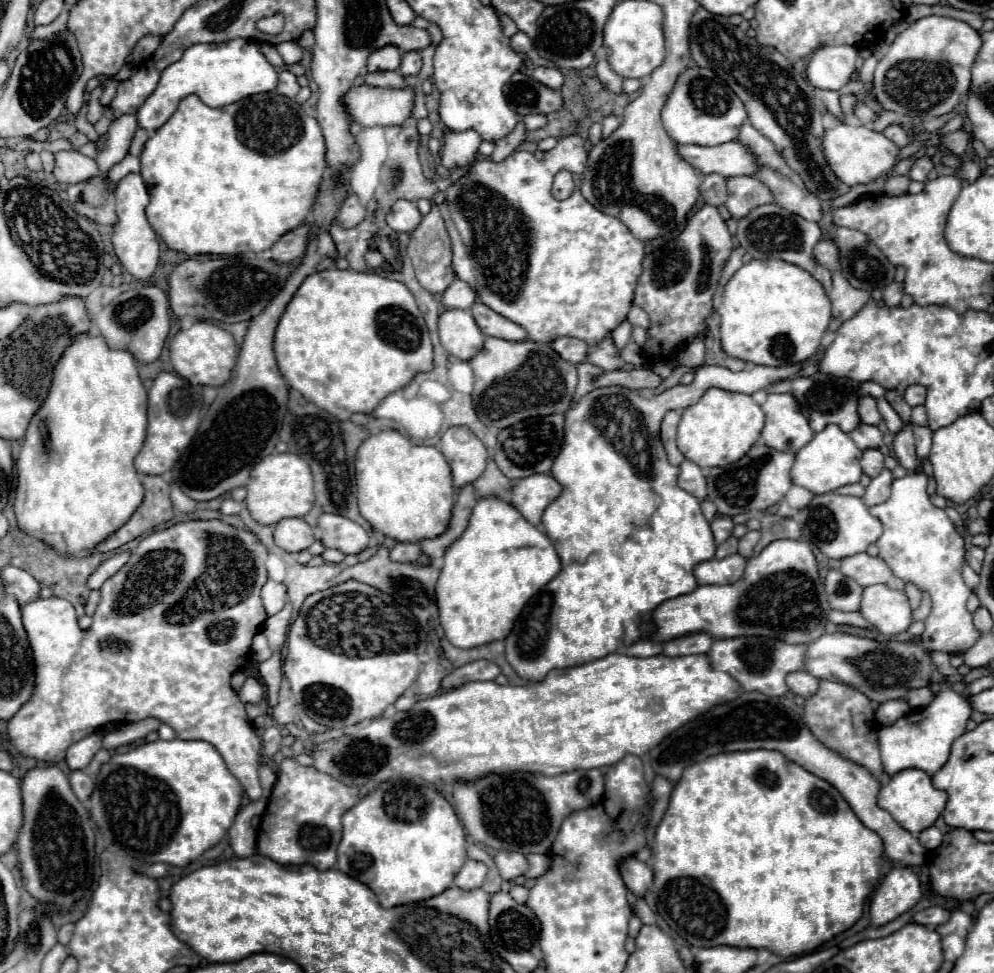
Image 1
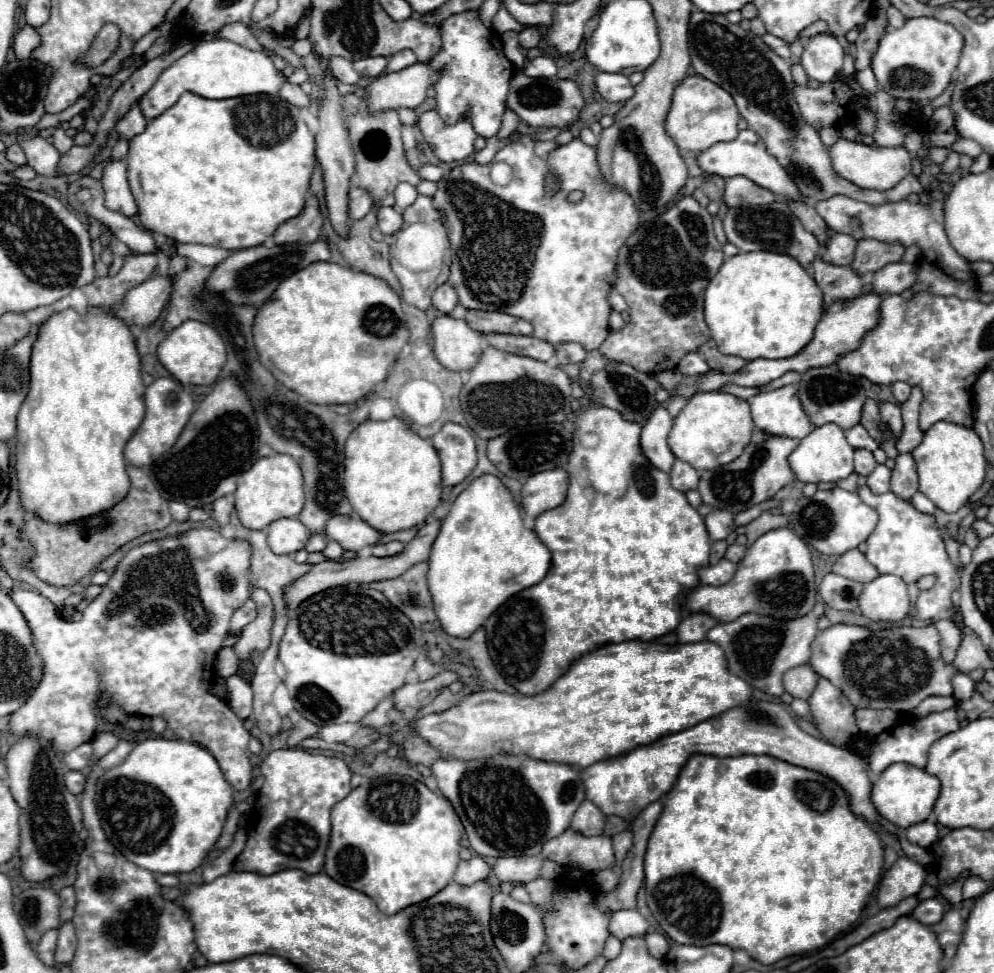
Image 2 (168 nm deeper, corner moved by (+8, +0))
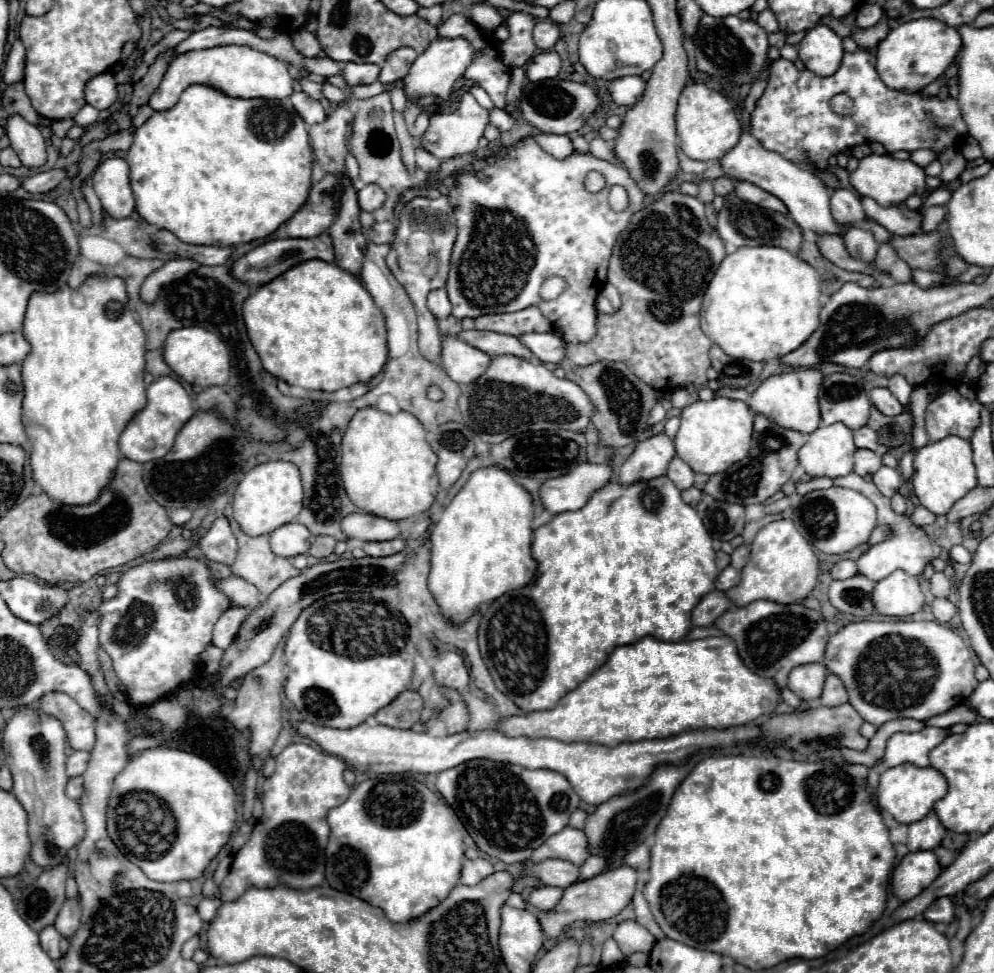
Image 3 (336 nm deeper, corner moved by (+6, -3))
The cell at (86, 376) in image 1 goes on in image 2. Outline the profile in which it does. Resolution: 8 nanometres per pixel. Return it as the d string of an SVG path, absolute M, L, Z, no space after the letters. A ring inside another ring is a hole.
M65 310L65 312L53 314L37 330L37 342L35 342L35 348L31 354L29 372L31 372L31 388L17 414L17 446L15 446L15 470L17 470L19 496L21 496L23 510L27 514L39 516L39 520L49 522L49 524L71 524L71 522L85 520L85 518L91 518L95 514L101 514L101 512L113 508L115 504L119 504L119 500L123 500L123 496L127 496L127 492L131 488L131 482L127 476L129 464L123 458L123 448L125 448L127 440L135 434L135 428L139 428L139 424L143 420L145 386L141 382L141 362L139 362L139 354L137 354L131 330L121 320L115 320L115 316L111 316L107 312L79 316L75 310Z

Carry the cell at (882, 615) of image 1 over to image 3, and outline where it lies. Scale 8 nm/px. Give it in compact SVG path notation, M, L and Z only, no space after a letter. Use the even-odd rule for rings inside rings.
M895 571L875 585L873 603L881 615L909 617L925 605L925 595L917 577L905 571Z

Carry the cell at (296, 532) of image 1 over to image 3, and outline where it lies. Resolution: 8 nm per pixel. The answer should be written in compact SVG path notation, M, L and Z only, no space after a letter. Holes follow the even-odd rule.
M299 523L281 525L269 537L271 537L271 551L281 557L293 557L293 555L307 553L313 543L311 531Z

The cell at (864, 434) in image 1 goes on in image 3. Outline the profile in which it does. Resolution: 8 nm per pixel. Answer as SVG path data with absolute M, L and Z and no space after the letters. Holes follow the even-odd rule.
M867 425L861 427L861 429L857 429L857 431L855 431L855 445L875 451L875 449L879 447L879 443L877 443L877 433L875 433L871 427L867 427Z

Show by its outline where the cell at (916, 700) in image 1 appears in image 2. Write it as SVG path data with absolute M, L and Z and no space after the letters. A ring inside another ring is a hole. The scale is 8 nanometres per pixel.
M929 696L929 698L925 698L917 708L913 708L911 712L913 712L913 716L927 716L927 712L939 712L939 710L943 710L943 708L951 708L951 706L955 706L957 702L955 702L955 698L943 698L943 696Z

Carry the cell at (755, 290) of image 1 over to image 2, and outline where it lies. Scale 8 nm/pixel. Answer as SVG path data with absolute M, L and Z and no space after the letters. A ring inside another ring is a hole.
M747 252L727 258L705 290L705 322L719 352L755 358L789 358L799 354L823 316L823 294L809 272L791 256Z

